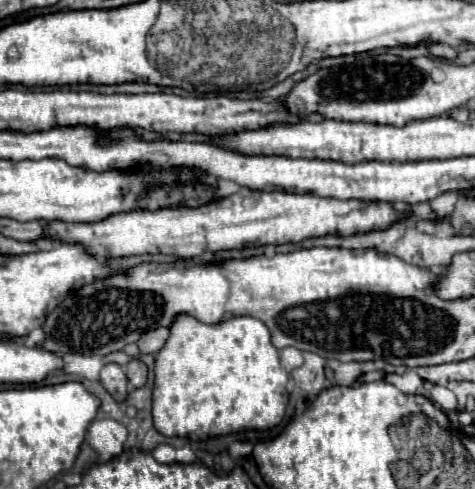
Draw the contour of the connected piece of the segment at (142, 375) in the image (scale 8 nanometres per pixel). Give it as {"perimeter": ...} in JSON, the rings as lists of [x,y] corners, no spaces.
{"perimeter":[[[134,358],[134,360],[130,360],[128,364],[126,364],[126,374],[128,374],[128,380],[130,380],[130,384],[134,386],[134,388],[140,388],[140,386],[144,386],[146,384],[146,376],[148,376],[148,368],[146,368],[146,364],[142,362],[142,360],[138,360],[138,358]]]}

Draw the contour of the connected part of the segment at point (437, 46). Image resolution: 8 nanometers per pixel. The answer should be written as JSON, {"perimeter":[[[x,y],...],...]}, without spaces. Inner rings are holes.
{"perimeter":[[[432,42],[428,44],[428,50],[432,52],[432,56],[438,56],[438,58],[444,58],[444,60],[454,60],[456,58],[456,50],[448,44],[440,44],[440,42]]]}

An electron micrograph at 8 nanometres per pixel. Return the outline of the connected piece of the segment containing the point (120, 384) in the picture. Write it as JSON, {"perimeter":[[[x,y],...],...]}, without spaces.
{"perimeter":[[[106,364],[100,372],[102,386],[118,400],[122,402],[128,394],[128,380],[124,374],[124,368],[120,364]]]}

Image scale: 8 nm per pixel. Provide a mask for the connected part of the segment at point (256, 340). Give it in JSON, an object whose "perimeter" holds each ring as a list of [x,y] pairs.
{"perimeter":[[[178,314],[174,318],[172,326],[170,326],[168,342],[156,354],[156,362],[154,362],[154,392],[152,392],[154,426],[164,436],[188,436],[190,440],[204,440],[208,436],[230,434],[230,432],[238,432],[238,430],[244,430],[244,428],[258,428],[258,430],[274,428],[276,424],[280,424],[280,420],[284,416],[284,410],[286,410],[286,404],[288,404],[286,384],[288,384],[288,372],[280,364],[278,350],[272,346],[272,340],[270,340],[270,332],[260,320],[256,320],[252,316],[236,316],[236,318],[228,318],[224,322],[218,322],[218,324],[204,324],[204,322],[196,320],[196,318],[192,318],[190,314]]]}

